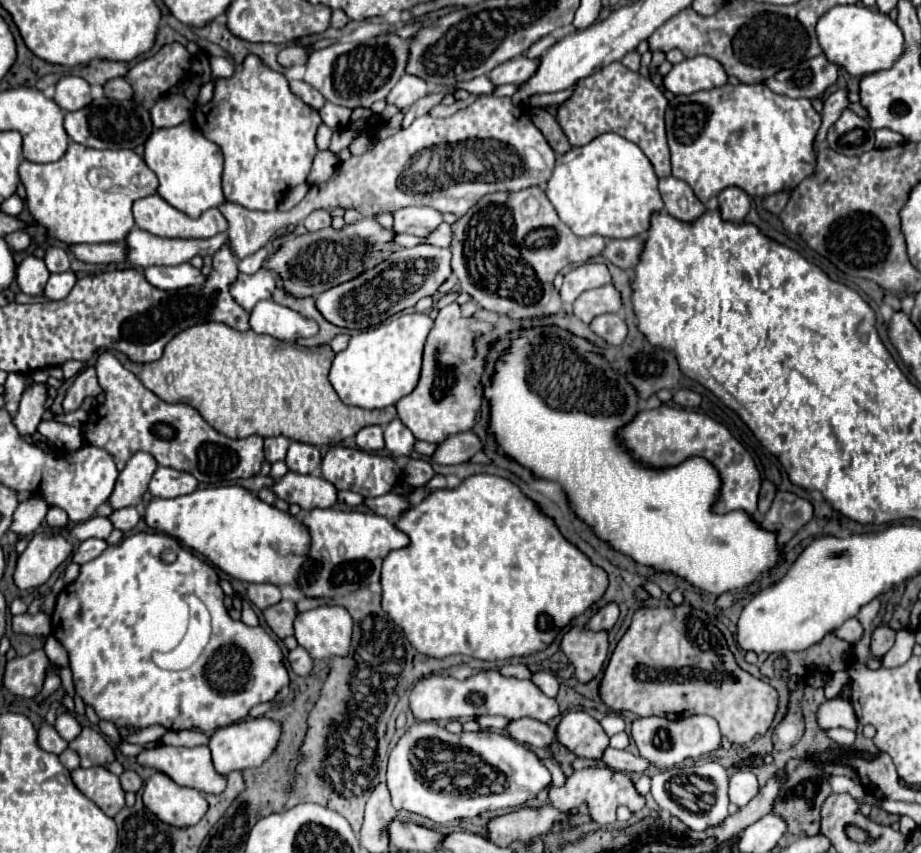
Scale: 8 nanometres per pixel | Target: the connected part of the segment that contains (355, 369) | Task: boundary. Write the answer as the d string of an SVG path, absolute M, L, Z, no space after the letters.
M404 314L374 330L352 336L348 346L336 354L328 374L338 398L348 406L376 410L392 406L410 394L420 378L422 348L432 324L428 314Z

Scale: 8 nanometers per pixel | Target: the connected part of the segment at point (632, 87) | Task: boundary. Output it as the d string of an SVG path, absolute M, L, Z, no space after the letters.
M612 62L596 74L578 82L572 96L556 108L556 120L572 146L584 146L604 132L616 132L640 146L652 162L656 176L670 176L670 152L666 144L664 112L668 100L650 78L628 70L622 62Z

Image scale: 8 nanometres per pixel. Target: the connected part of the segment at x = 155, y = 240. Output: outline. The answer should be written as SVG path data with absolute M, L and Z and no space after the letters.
M132 228L124 242L130 248L128 262L138 268L148 268L154 264L178 266L194 256L214 254L224 244L224 240L226 234L218 234L206 240L170 240L142 232L140 228Z

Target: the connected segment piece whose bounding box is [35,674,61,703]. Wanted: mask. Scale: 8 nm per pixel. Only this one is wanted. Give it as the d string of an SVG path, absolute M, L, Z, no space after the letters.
M59 675L47 676L40 693L35 697L35 701L41 703L55 693L59 687L61 687L61 678Z

